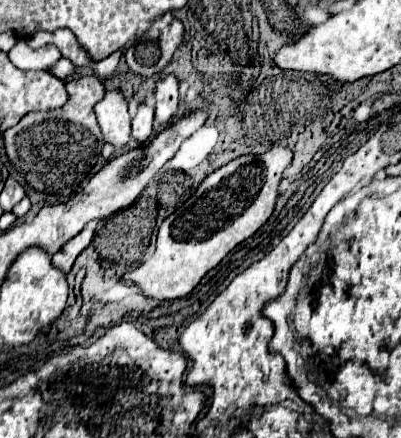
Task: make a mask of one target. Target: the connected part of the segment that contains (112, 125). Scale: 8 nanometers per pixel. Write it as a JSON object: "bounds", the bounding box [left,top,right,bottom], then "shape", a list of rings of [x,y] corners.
{"bounds":[93,90,131,148],"shape":[[[107,90],[103,100],[99,100],[93,110],[105,142],[115,148],[123,148],[131,138],[131,116],[127,112],[125,96],[119,90]]]}

